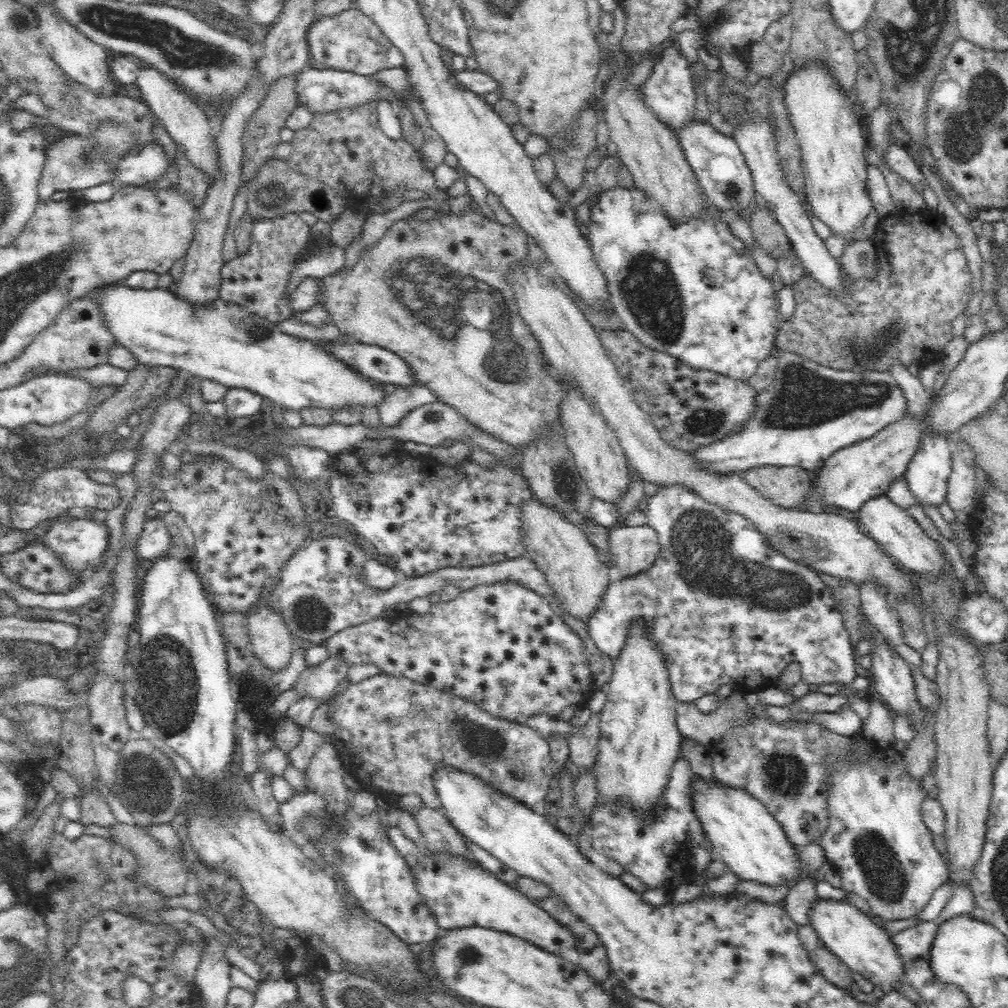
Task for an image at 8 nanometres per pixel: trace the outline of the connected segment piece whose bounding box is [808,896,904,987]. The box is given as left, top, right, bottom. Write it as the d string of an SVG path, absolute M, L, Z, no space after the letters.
M817 896L809 906L808 922L826 948L875 985L892 984L895 987L904 981L898 955L888 941L886 930L845 898Z

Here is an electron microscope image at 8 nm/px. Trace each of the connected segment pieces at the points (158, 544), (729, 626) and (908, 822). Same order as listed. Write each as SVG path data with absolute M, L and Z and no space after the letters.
M159 514L154 518L144 519L141 531L135 538L135 554L139 560L153 559L170 550L169 532L160 519Z
M674 482L668 486L660 487L655 495L645 499L644 510L648 524L656 529L659 538L659 551L655 554L654 562L648 568L631 575L616 574L608 580L606 588L603 588L603 593L599 596L598 602L592 609L592 614L588 618L588 631L596 642L597 648L615 659L623 645L627 622L632 618L638 618L638 616L647 618L650 625L654 627L654 637L660 641L660 649L664 651L664 655L668 659L672 690L680 702L694 701L705 694L714 693L723 684L732 684L734 690L741 694L766 689L780 678L786 664L794 661L800 663L802 678L806 679L808 684L830 683L842 685L854 682L857 675L854 671L856 661L853 657L851 638L848 629L845 627L842 612L835 605L835 600L829 596L829 591L817 579L811 567L795 558L788 557L780 549L776 549L770 543L768 534L758 528L758 525L750 517L736 511L736 509L728 509L726 505L706 499L702 493L696 491L690 485Z
M860 726L857 731L847 736L847 740L849 740L849 751L832 753L831 755L828 755L828 753L825 754L827 759L823 762L823 784L827 805L828 826L820 834L820 838L816 840L816 843L822 848L826 862L829 862L832 867L837 869L838 875L842 879L841 888L847 892L854 892L857 896L864 898L868 902L871 910L878 914L878 916L881 916L884 920L906 920L906 918L911 916L918 916L928 906L928 901L932 898L932 894L943 884L950 881L947 862L943 859L942 853L937 848L935 838L925 822L925 812L923 810L925 810L925 803L929 798L929 790L924 788L924 779L922 777L916 777L910 773L910 765L904 759L904 754L896 751L893 745L884 747L878 745L873 738L866 736L864 726Z

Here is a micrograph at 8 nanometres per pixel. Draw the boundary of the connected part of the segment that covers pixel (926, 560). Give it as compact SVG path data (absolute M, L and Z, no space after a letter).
M886 494L870 497L858 509L860 518L867 534L875 540L879 549L888 556L894 556L909 570L914 572L936 571L943 567L944 555L940 547L924 533L920 524L900 506L897 506Z

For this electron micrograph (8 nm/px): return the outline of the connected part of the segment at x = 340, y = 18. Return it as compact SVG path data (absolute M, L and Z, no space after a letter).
M357 4L337 13L317 16L312 26L307 28L306 40L309 56L316 60L314 68L318 70L350 72L372 77L385 68L405 68L408 64L408 57L404 52Z

